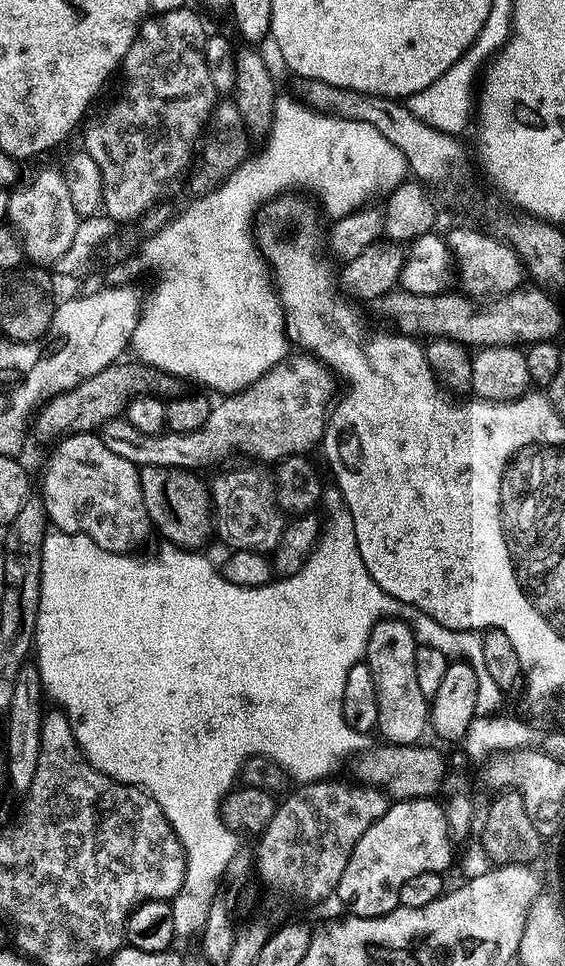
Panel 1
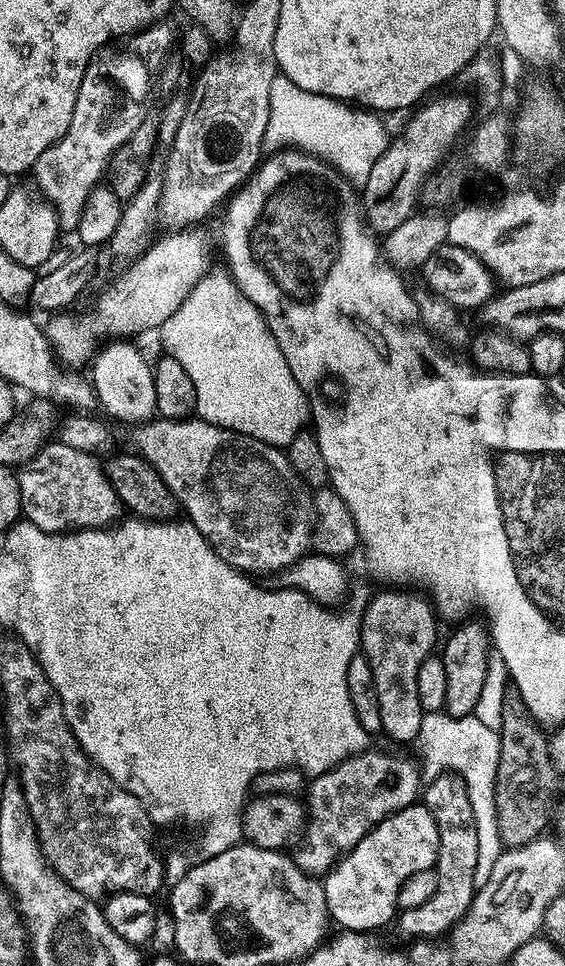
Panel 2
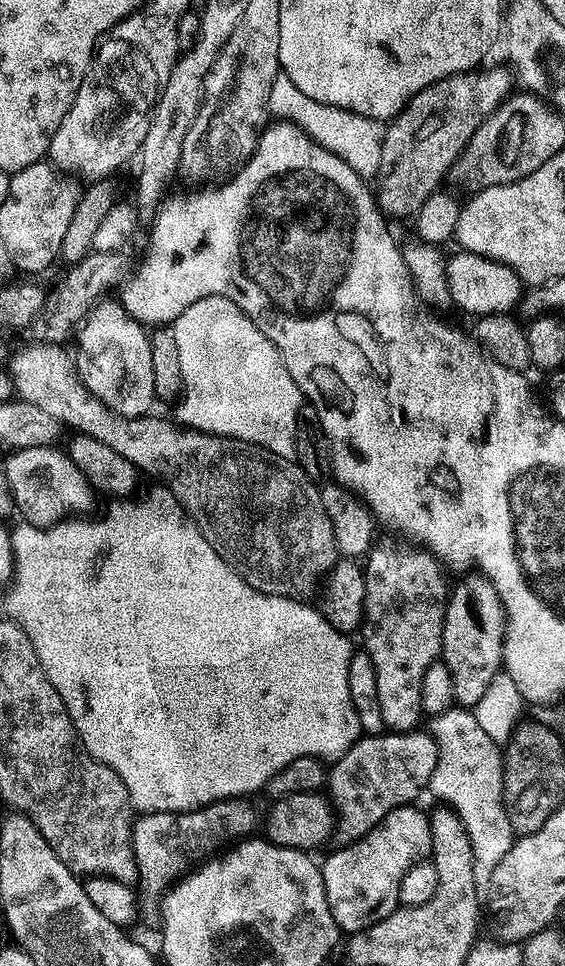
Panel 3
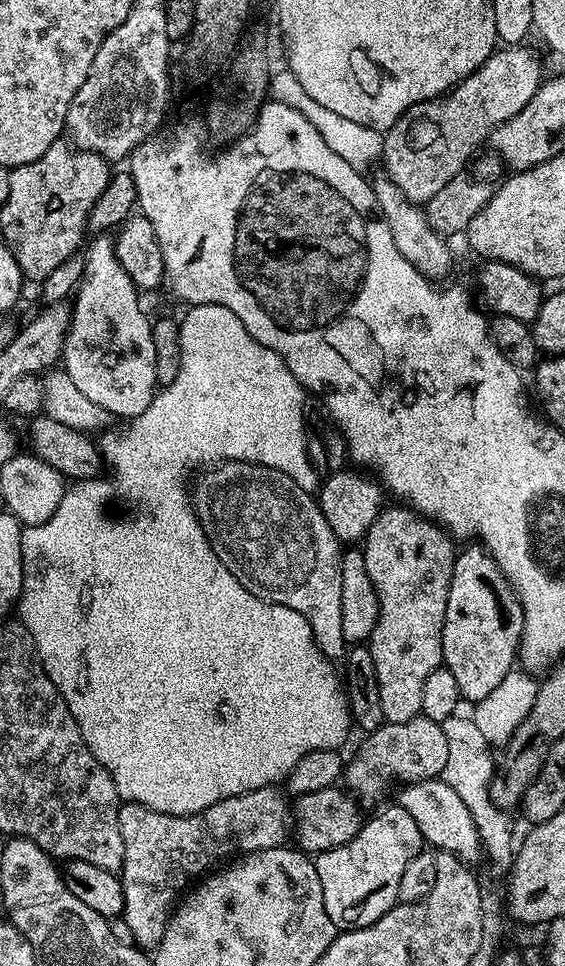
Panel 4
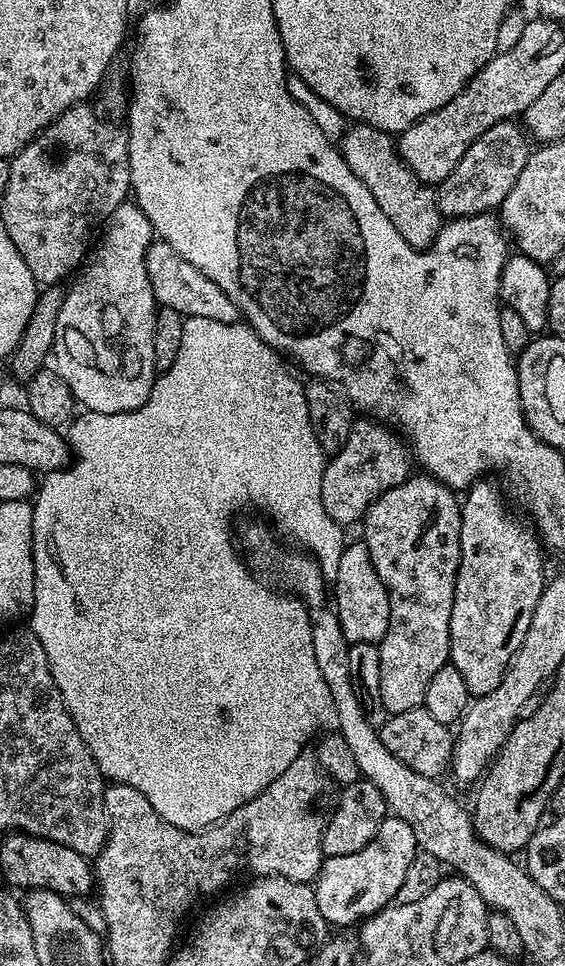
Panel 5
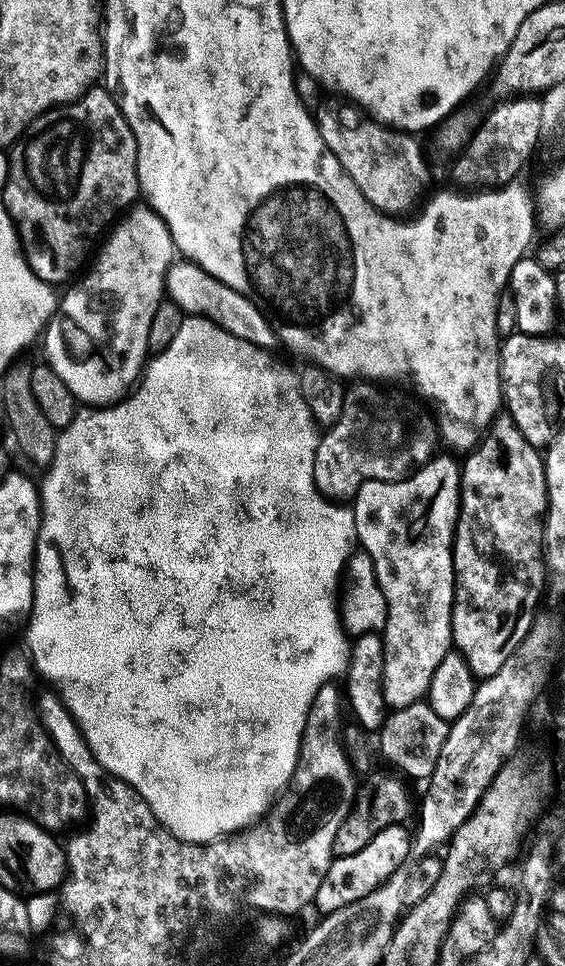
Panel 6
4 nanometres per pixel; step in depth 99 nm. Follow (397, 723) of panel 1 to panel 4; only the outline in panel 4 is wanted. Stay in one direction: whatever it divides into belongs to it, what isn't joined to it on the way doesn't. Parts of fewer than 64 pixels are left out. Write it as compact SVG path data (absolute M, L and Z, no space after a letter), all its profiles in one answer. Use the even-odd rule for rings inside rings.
M407 506L395 507L385 507L378 514L362 541L366 574L370 574L374 594L378 594L378 622L366 641L366 647L370 650L370 658L374 658L378 699L382 701L382 714L389 724L410 722L410 718L421 715L426 678L443 665L442 626L446 622L446 598L450 594L452 571L458 555L457 549L452 549L453 537L441 525Z

